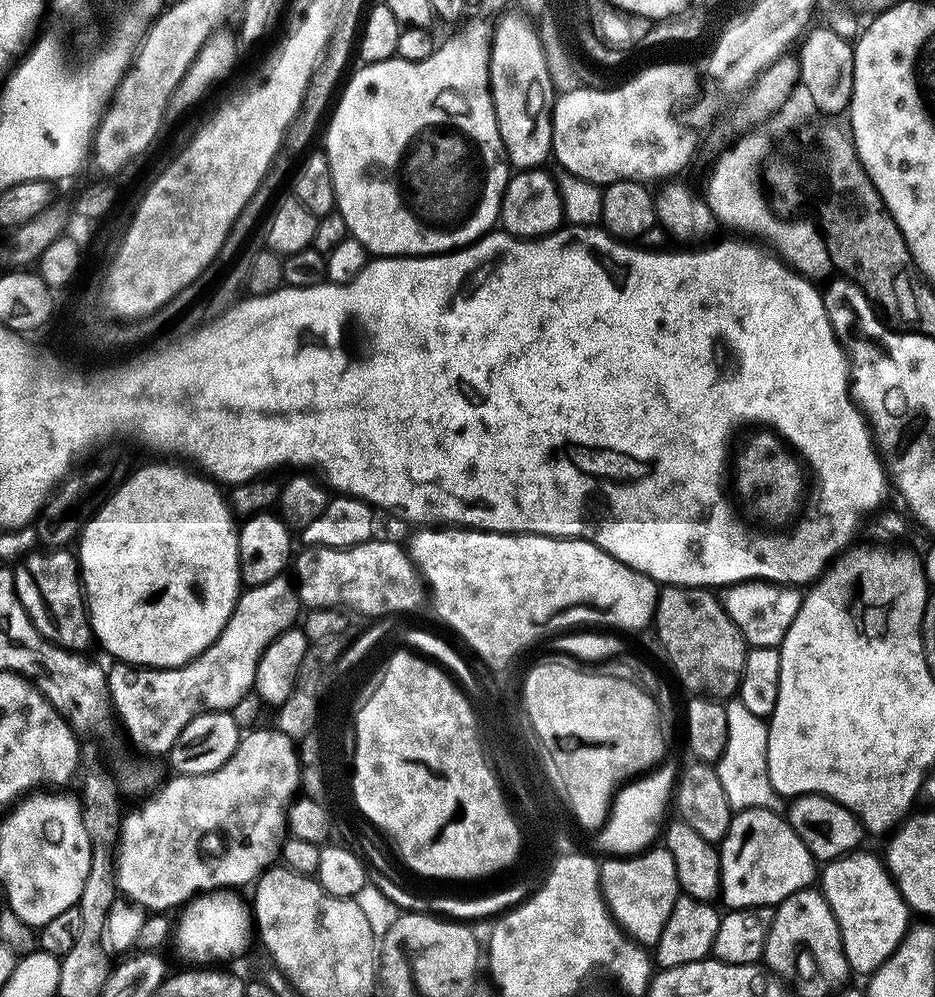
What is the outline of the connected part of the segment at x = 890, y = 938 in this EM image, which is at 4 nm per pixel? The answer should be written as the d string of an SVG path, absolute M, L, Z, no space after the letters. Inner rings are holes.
M853 850L847 856L827 861L818 884L823 891L824 901L830 906L840 927L849 969L853 973L871 974L888 960L908 931L910 909L904 903L904 897L900 895L900 889L892 879L885 861L864 851Z

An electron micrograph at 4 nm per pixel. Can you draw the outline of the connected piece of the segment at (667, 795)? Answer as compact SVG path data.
M670 760L665 761L658 769L623 785L613 799L613 805L609 811L609 817L605 821L604 826L597 833L598 846L604 851L604 854L610 856L625 856L635 855L647 849L655 840L654 836L659 835L661 826L663 825L662 818L666 812L666 808L670 806L675 786L678 782L680 773L679 766L677 767Z

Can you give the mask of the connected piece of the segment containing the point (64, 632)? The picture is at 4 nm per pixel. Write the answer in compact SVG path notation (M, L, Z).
M48 550L45 556L29 555L24 569L18 572L16 590L20 605L31 618L36 631L58 648L67 648L83 653L84 648L94 644L92 624L88 621L88 606L80 579L80 565L75 555L68 550Z

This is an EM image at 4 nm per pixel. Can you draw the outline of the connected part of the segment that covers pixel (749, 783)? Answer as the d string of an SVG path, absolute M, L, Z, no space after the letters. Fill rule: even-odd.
M732 698L726 704L726 750L715 765L718 778L722 782L722 790L726 790L726 798L733 810L746 808L779 809L782 798L774 790L768 773L768 725L765 717L750 714L746 706L742 706L739 698Z

